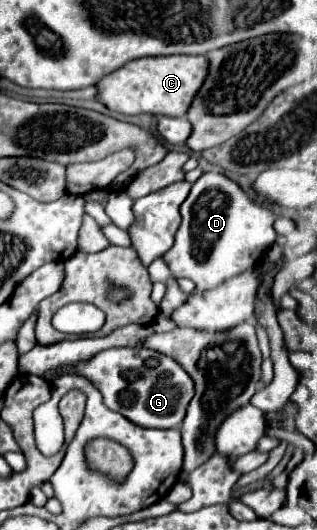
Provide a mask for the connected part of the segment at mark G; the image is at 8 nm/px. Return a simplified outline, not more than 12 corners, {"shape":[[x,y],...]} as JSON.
{"shape":[[149,348],[81,364],[105,406],[143,428],[179,428],[191,376]]}

